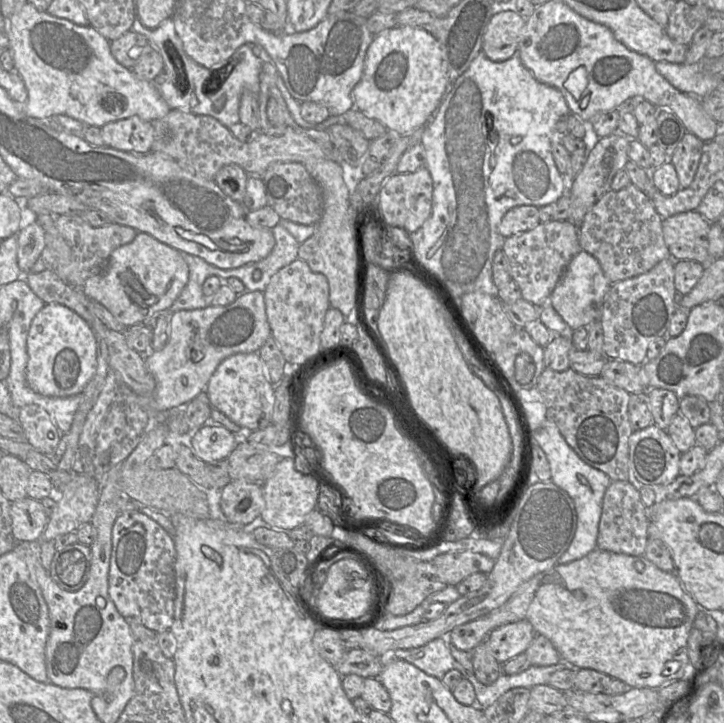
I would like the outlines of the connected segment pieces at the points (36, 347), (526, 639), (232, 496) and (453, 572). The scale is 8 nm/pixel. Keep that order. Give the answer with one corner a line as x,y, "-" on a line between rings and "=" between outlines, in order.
46,303
34,317
27,340
26,380
37,393
51,397
81,394
97,368
97,340
92,327
74,310
=
527,620
508,623
492,630
486,641
495,659
504,664
526,651
536,632
=
231,480
219,491
224,519
233,525
246,525
260,517
264,508
261,483
=
472,551
449,552
433,559
438,576
446,585
458,585
465,578
474,573
489,574
495,560

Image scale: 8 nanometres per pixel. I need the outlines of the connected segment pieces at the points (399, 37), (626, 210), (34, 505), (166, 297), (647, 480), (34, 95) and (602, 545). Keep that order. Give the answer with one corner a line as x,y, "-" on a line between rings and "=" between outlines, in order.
396,25
374,36
352,100
355,109
382,123
389,132
406,136
426,126
447,92
448,59
441,43
424,29
=
629,184
618,191
609,190
580,223
580,248
599,262
610,283
638,276
660,261
671,258
663,238
662,220
651,200
635,185
=
30,497
11,502
10,515
12,519
11,536
17,543
39,541
49,520
41,501
=
138,232
133,241
116,248
110,255
107,267
89,277
82,288
91,300
104,305
124,326
129,327
152,317
157,312
167,312
188,282
189,268
181,251
159,241
145,232
=
655,424
633,432
628,440
629,468
636,480
649,486
666,486
679,475
681,452
667,431
=
30,2
13,14
7,22
6,33
14,60
14,70
21,76
28,90
28,100
23,105
25,113
36,119
64,114
87,126
103,127
131,116
152,122
163,118
171,110
153,81
141,79
117,62
110,50
111,42
92,26
81,26
64,18
39,11
=
628,481
611,482
603,497
597,549
629,556
644,556
648,527
648,509
642,503
639,492

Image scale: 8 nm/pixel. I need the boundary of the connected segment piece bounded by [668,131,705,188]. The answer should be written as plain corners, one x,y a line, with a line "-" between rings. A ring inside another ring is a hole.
686,131
675,151
668,158
676,170
680,188
686,188
691,184
699,165
704,143
694,134

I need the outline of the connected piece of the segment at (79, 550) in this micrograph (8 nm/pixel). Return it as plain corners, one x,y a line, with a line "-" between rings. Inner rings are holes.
78,542
56,551
49,573
61,589
75,592
86,582
90,562
91,548

